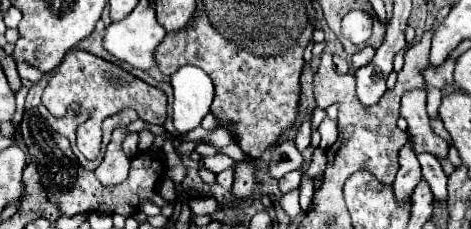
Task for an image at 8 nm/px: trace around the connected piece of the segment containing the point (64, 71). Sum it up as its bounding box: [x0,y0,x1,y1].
[42,51,166,160]

